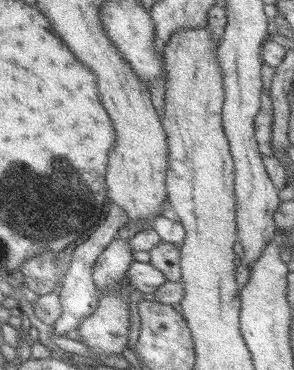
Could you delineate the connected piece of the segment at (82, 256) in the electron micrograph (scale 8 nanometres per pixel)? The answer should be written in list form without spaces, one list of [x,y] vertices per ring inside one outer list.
[[[110,203],[106,209],[107,213],[103,216],[96,229],[94,229],[94,232],[89,234],[88,239],[80,243],[80,245],[75,246],[75,249],[72,250],[70,266],[68,266],[64,277],[61,279],[62,290],[59,295],[61,314],[53,325],[54,335],[65,337],[68,331],[74,331],[80,325],[82,319],[93,315],[93,311],[96,309],[99,291],[96,289],[94,281],[92,281],[92,266],[94,266],[94,261],[100,256],[102,250],[118,237],[118,230],[128,224],[128,217],[126,217],[120,207],[116,207],[115,204]]]

